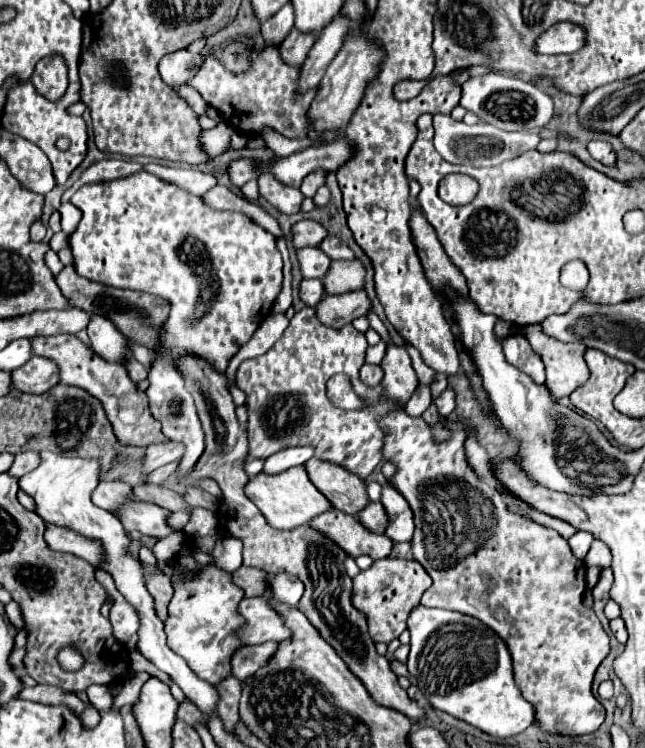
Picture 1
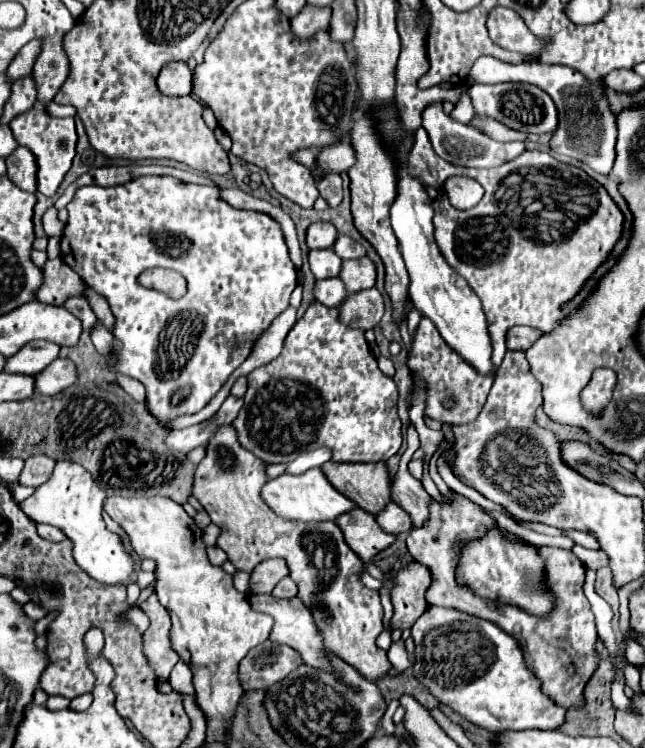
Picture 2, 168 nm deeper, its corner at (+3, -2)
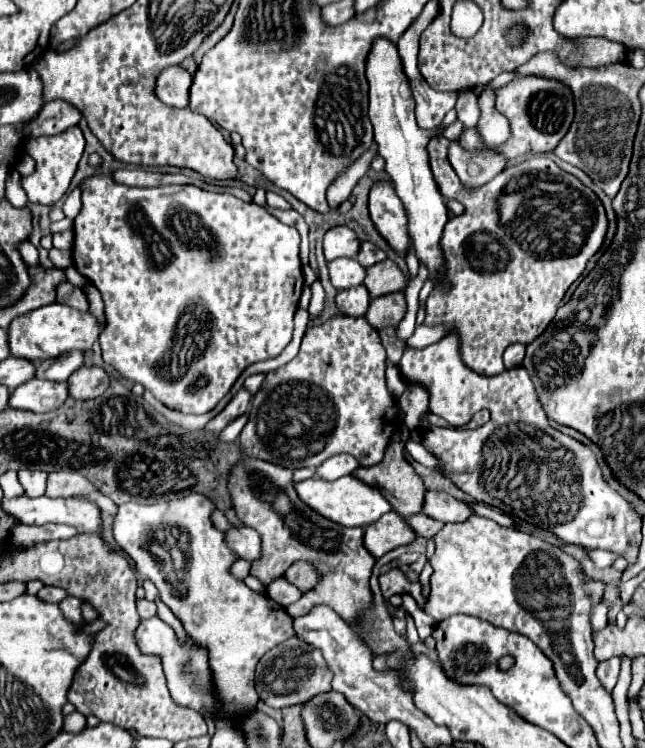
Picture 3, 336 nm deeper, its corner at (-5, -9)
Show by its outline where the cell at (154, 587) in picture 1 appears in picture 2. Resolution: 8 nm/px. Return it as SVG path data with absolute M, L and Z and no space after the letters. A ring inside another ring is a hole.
M153 592L148 600L142 604L142 610L150 618L150 628L144 632L144 650L146 656L154 668L154 672L160 681L160 690L167 692L171 690L168 680L172 668L180 660L180 656L172 650L170 644L170 616L162 604L160 604L156 593Z

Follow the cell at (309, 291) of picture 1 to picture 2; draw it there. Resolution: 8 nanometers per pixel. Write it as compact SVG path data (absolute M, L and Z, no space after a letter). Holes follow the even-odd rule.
M326 278L326 280L316 282L314 296L324 306L342 306L348 292L346 292L346 286L340 278Z

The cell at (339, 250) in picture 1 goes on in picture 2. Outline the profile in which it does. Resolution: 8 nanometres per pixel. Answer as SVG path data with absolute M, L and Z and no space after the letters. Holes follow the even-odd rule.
M338 236L336 244L334 244L334 250L342 260L366 256L366 248L360 242L354 242L350 236Z

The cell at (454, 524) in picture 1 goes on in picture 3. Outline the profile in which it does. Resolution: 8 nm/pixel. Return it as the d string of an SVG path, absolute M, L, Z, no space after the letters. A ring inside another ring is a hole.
M598 603L598 605L592 607L592 611L590 611L592 631L600 631L600 629L606 627L606 613L608 613L608 609L606 609L604 603Z

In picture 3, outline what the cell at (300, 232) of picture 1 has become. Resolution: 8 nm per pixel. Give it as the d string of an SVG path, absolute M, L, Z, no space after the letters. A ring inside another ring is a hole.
M344 225L332 227L324 235L324 255L326 255L326 261L338 259L338 257L356 257L358 249L360 249L358 235L352 229L344 227Z

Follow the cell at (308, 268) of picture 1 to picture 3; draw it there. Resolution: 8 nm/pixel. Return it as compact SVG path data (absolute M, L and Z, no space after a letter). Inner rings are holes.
M340 257L334 261L328 261L328 273L330 273L330 281L332 285L340 291L340 289L350 289L362 283L366 269L348 257Z

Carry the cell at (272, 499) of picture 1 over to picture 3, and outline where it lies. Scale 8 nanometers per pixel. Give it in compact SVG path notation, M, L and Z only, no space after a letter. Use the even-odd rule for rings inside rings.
M352 475L340 477L336 481L320 481L318 477L300 481L294 485L298 497L316 513L320 513L322 517L338 523L338 525L346 525L346 527L366 527L372 521L380 519L384 513L390 511L388 501L382 497L382 493L374 487L368 487L366 483L358 481Z

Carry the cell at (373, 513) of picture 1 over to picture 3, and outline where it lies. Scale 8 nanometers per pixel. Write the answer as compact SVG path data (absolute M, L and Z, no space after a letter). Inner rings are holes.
M416 513L416 515L408 517L406 523L412 527L412 531L414 531L418 537L426 537L426 539L428 539L428 537L434 537L434 535L444 527L444 523L432 521L432 519L426 517L424 513Z

